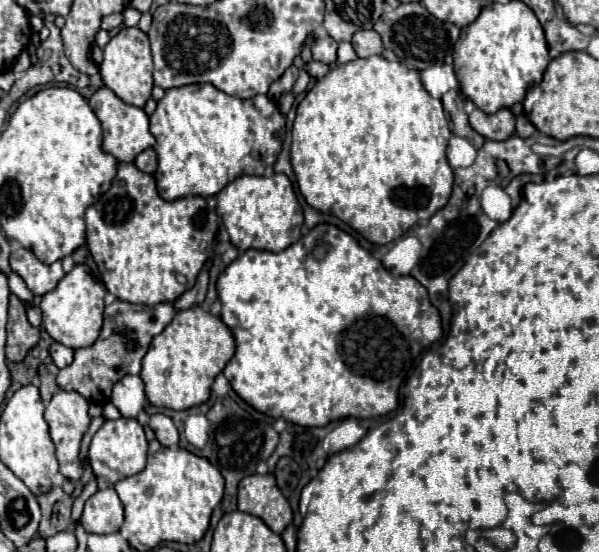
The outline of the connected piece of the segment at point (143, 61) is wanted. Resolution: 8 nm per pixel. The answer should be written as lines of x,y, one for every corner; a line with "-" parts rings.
122,27
104,47
104,61
100,65
100,75
106,87
110,87
124,103
144,107
152,95
152,53
150,41
138,27

